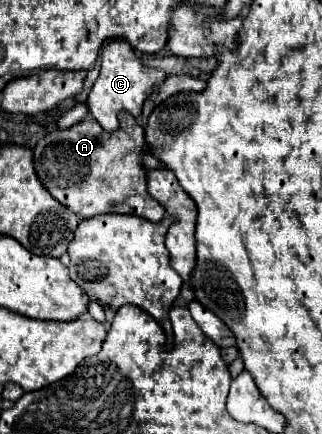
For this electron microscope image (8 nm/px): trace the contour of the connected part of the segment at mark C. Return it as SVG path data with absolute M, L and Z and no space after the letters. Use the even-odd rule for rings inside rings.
M126 40L104 42L100 76L96 78L96 82L88 94L88 100L86 100L88 110L102 128L112 132L118 128L118 112L128 110L132 116L140 116L144 100L150 96L150 92L154 88L158 88L162 84L164 78L166 78L166 74L162 70L144 66Z

